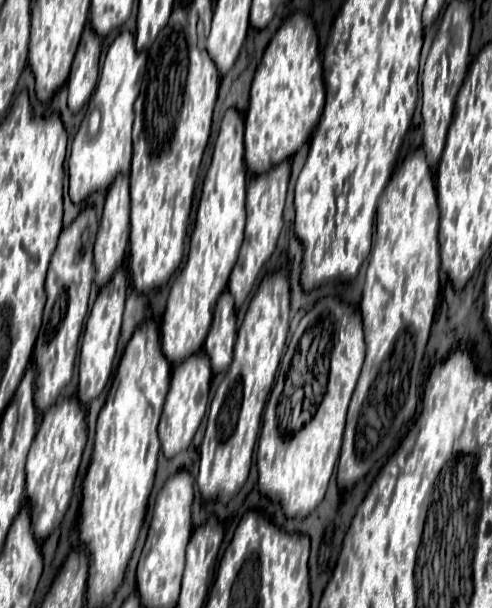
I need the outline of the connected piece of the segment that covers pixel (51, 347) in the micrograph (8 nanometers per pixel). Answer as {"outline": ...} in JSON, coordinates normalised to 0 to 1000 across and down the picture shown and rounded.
{"outline":[[[175,340],[171,347],[163,347],[163,354],[138,373],[126,377],[118,406],[114,406],[102,439],[98,439],[98,456],[93,456],[98,495],[89,505],[81,551],[73,558],[73,571],[69,571],[69,584],[65,584],[65,594],[77,610],[69,656],[73,656],[73,669],[81,676],[102,669],[118,656],[122,643],[134,637],[134,630],[146,620],[154,567],[159,567],[159,554],[167,548],[167,535],[175,525],[183,469],[191,459],[187,406],[191,406],[191,393],[195,393],[195,377],[199,377],[195,347],[191,347],[191,340]]]}

